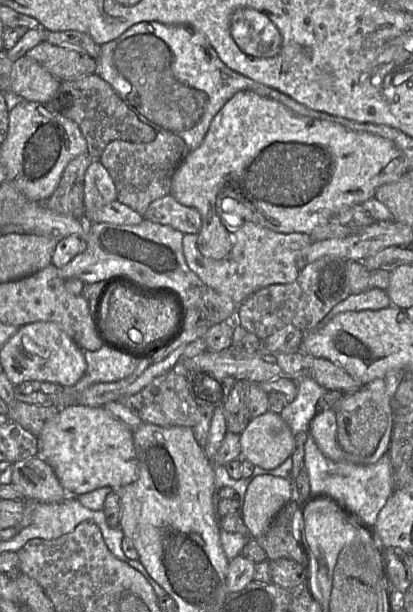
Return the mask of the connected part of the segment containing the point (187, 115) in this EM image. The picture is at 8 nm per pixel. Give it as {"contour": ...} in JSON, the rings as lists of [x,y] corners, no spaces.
{"contour":[[[157,21],[139,22],[116,39],[101,45],[101,52],[96,61],[96,73],[116,91],[142,122],[157,132],[179,136],[189,151],[202,143],[214,117],[225,103],[240,91],[251,91],[278,101],[299,115],[316,116],[328,121],[333,118],[333,115],[312,110],[276,89],[231,70],[220,60],[206,36],[187,26],[167,25]]]}

